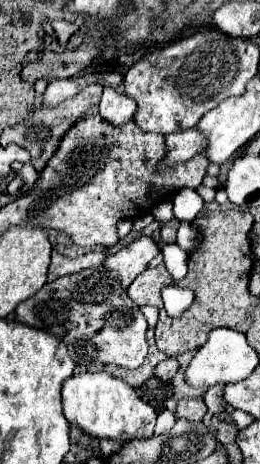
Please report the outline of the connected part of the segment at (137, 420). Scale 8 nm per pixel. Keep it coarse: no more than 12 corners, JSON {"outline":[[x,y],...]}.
{"outline":[[104,371],[62,387],[70,425],[118,443],[156,425],[128,383]]}

